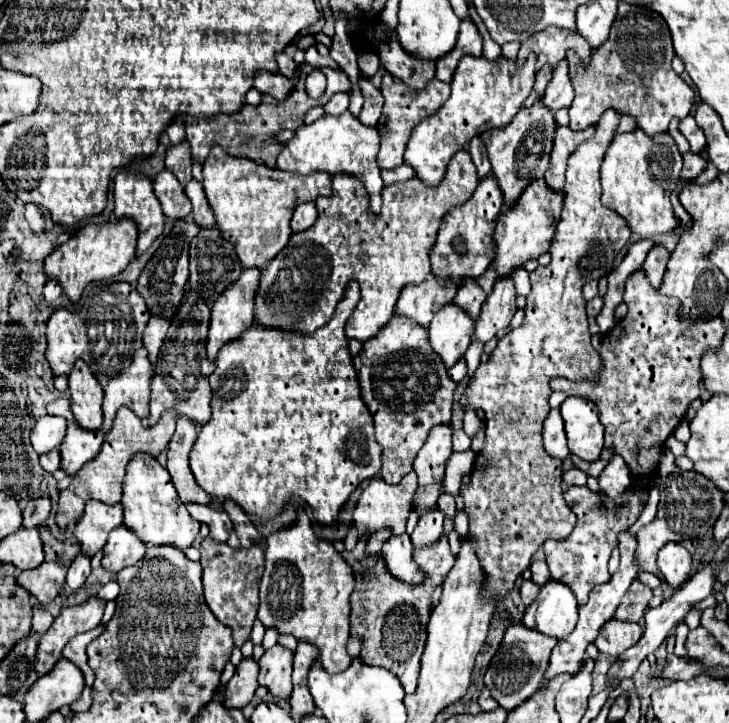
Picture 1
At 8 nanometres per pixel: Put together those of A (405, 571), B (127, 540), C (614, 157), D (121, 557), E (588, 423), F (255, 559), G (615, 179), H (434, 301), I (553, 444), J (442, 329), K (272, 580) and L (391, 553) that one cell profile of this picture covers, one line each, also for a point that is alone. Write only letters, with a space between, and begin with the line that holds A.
A L
B D
C G
E
F
H
I
J
K

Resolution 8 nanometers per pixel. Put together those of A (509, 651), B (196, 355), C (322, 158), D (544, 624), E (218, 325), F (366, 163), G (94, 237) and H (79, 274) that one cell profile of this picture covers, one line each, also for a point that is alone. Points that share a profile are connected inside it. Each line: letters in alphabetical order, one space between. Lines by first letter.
A
B
C F
D
E
G H

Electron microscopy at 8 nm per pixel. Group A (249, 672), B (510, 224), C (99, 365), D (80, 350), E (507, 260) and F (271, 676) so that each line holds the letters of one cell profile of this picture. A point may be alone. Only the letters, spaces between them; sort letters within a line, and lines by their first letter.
A
B E
C D
F

